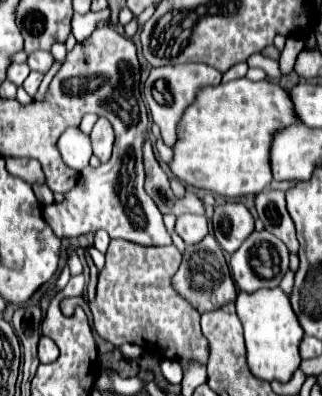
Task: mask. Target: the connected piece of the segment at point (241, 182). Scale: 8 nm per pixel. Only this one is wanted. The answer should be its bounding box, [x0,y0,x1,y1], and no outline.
[169,77,301,195]

